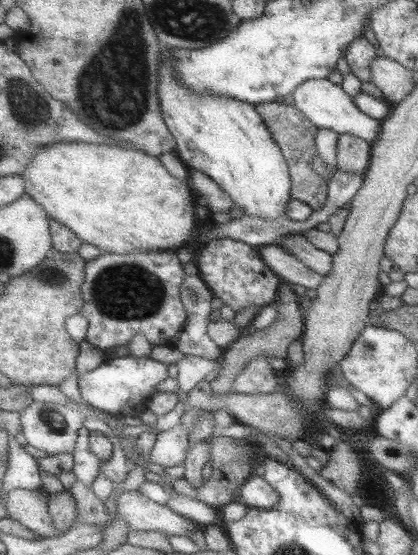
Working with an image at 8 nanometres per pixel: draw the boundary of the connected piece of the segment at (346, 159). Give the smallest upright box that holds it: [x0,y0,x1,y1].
[336,134,370,174]

